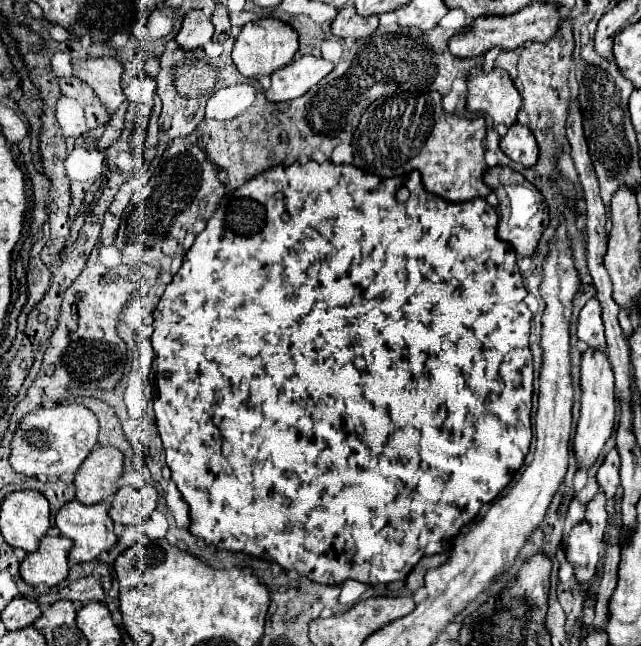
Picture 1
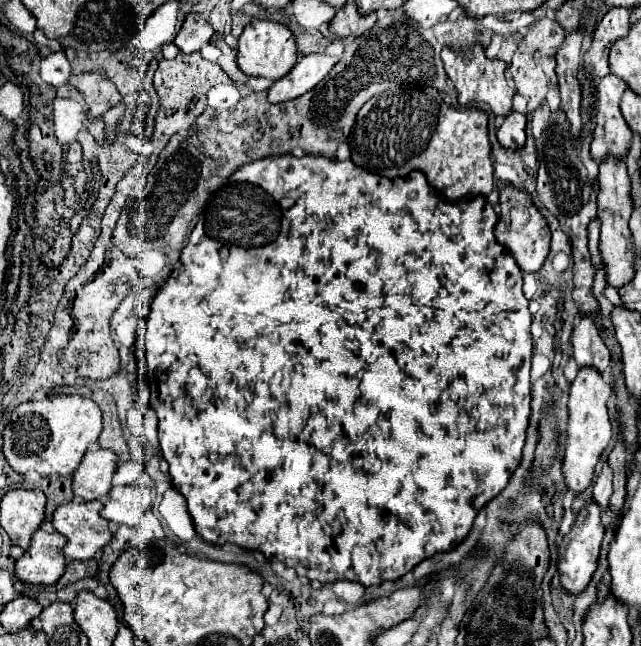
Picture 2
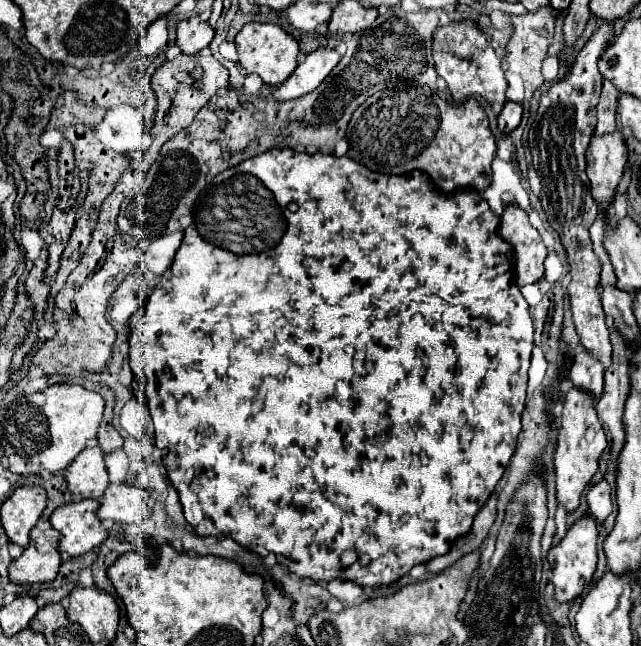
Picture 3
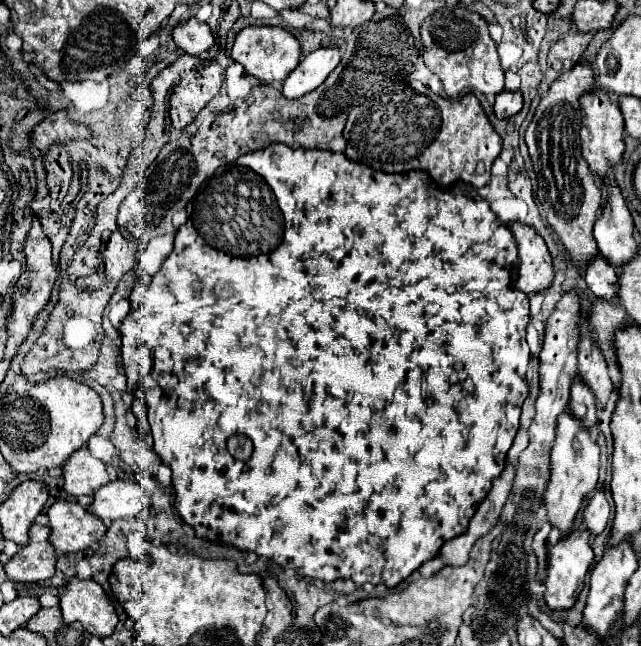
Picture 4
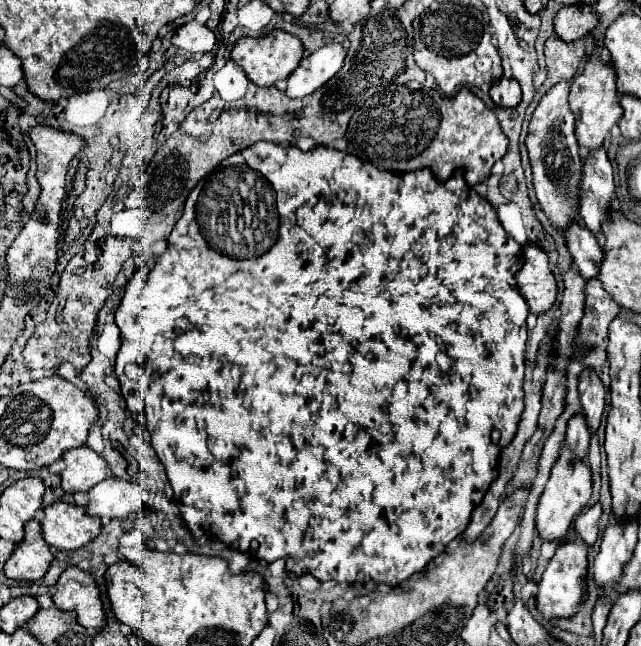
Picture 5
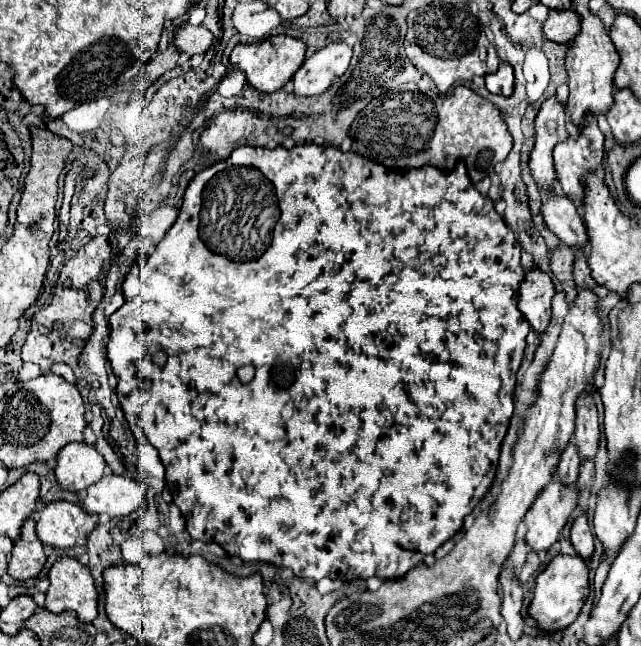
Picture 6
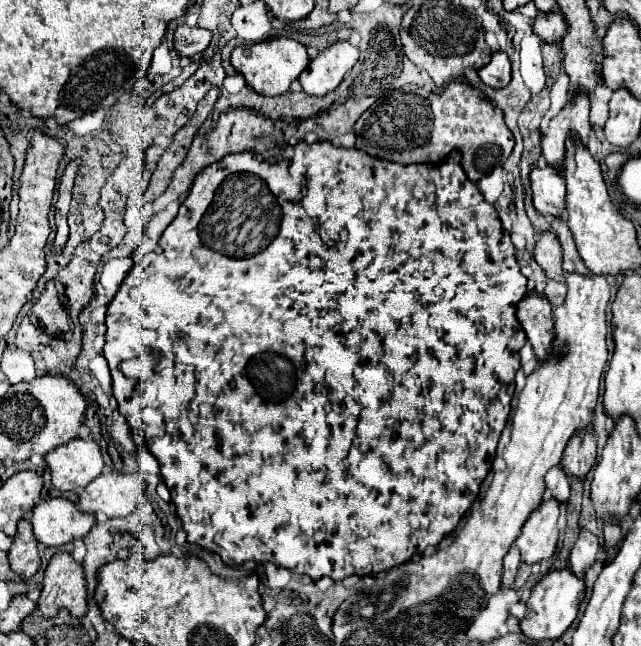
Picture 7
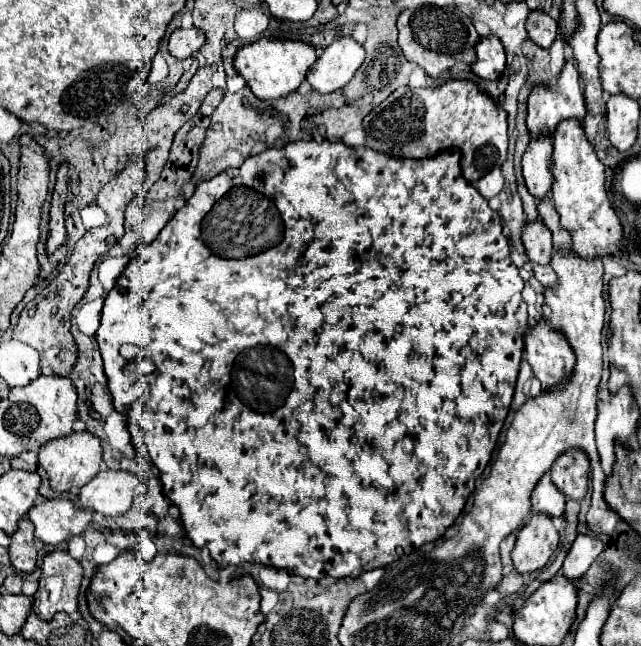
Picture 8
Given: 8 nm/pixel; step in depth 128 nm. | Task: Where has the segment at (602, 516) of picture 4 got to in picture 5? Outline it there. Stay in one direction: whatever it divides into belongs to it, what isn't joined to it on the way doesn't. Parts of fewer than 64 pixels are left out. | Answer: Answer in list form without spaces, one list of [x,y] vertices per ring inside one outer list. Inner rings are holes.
[[[594,504],[592,508],[588,508],[586,512],[582,512],[576,520],[574,520],[574,528],[578,532],[578,536],[588,544],[594,546],[594,542],[598,540],[598,518],[602,514],[602,506]],[[576,538],[572,542],[564,542],[558,546],[556,554],[548,562],[542,580],[538,582],[538,594],[536,594],[536,608],[544,618],[570,618],[578,612],[584,590],[586,590],[586,576],[588,576],[588,546]]]

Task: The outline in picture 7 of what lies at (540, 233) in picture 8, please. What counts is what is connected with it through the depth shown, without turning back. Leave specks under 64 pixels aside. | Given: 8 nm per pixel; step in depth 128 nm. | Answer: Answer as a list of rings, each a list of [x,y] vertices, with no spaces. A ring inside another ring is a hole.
[[[552,230],[542,232],[536,246],[534,246],[534,260],[542,266],[542,270],[546,272],[546,276],[552,276],[554,280],[562,280],[562,264],[560,264],[560,242],[556,240],[556,234]]]

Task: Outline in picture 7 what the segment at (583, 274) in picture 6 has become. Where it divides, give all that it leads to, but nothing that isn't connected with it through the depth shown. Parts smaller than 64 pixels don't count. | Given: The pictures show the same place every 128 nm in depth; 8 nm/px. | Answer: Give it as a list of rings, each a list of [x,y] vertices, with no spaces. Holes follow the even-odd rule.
[[[552,218],[550,222],[552,230],[556,232],[560,246],[562,246],[562,268],[566,272],[580,272],[580,274],[588,274],[588,268],[584,266],[580,254],[576,252],[576,244],[572,240],[572,234],[564,222],[564,218]]]

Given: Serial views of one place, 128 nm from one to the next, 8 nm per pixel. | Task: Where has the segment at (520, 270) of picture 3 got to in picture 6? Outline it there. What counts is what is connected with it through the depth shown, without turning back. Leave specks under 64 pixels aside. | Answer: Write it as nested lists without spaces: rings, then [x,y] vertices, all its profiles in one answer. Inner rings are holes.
[[[532,268],[520,284],[518,310],[538,334],[542,334],[550,322],[550,302],[554,294],[556,290],[550,276],[538,268]]]

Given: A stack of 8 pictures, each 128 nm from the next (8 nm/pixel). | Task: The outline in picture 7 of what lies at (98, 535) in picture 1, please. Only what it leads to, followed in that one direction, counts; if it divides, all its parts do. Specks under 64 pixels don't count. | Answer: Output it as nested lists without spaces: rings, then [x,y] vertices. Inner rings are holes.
[[[48,498],[34,506],[32,528],[44,546],[62,546],[84,538],[94,526],[94,514],[84,514],[66,498]]]

